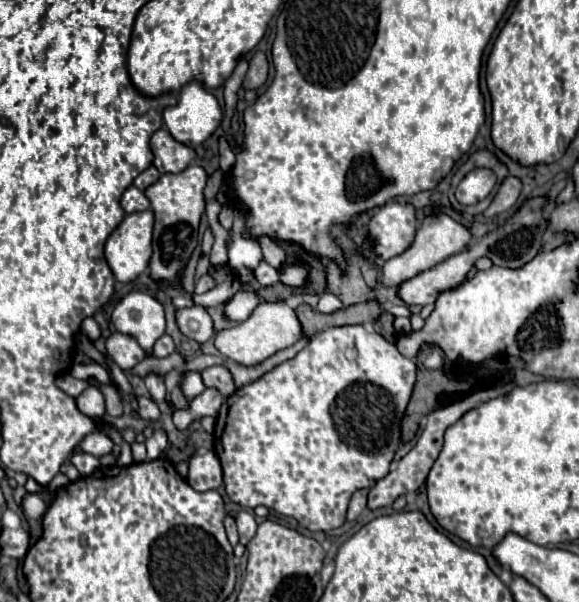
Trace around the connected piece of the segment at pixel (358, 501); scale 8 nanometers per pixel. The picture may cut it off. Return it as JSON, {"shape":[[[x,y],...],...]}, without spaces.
{"shape":[[[359,489],[353,497],[351,497],[351,501],[349,501],[349,511],[347,511],[347,519],[349,521],[353,521],[353,519],[357,519],[359,517],[359,513],[367,507],[367,489]]]}

